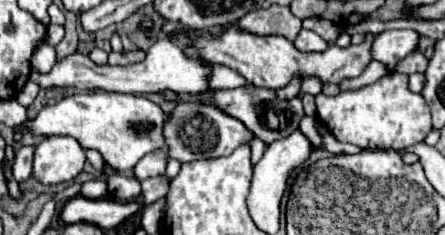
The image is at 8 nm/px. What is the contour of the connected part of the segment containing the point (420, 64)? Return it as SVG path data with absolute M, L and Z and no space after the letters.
M413 52L409 54L399 66L397 66L399 72L405 72L405 74L413 74L413 72L425 72L427 70L427 58L421 54L421 52Z

